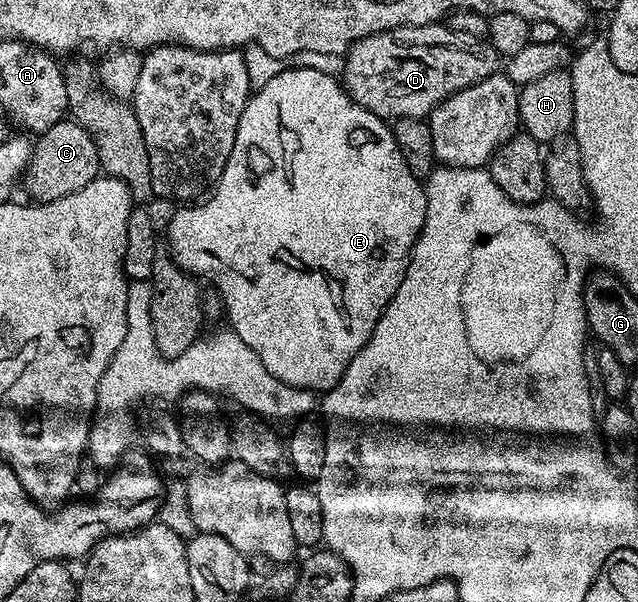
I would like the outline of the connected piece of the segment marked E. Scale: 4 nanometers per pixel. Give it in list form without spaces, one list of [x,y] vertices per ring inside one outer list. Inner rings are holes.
[[[292,67],[283,73],[279,73],[279,77],[271,77],[271,81],[267,81],[267,85],[256,88],[250,94],[249,103],[243,109],[243,117],[239,117],[239,129],[235,133],[235,145],[231,149],[231,157],[227,157],[227,165],[217,179],[212,191],[213,196],[202,207],[195,207],[197,205],[181,205],[177,207],[178,211],[174,213],[173,220],[169,223],[170,254],[177,257],[180,256],[179,253],[193,253],[205,260],[205,275],[217,286],[217,291],[221,294],[222,301],[225,302],[225,311],[229,314],[228,326],[257,354],[259,361],[263,361],[263,365],[267,365],[267,370],[270,373],[275,373],[275,377],[279,377],[279,381],[283,381],[292,387],[298,387],[304,391],[312,391],[314,393],[326,393],[336,386],[355,355],[367,345],[367,341],[371,337],[371,333],[375,329],[383,309],[391,301],[391,297],[395,297],[395,289],[399,289],[399,285],[407,273],[407,265],[413,255],[413,246],[417,244],[417,238],[421,235],[423,221],[427,213],[427,197],[425,196],[422,180],[415,178],[411,173],[411,169],[407,169],[407,161],[403,161],[403,153],[399,153],[399,145],[395,141],[390,124],[386,120],[381,119],[367,109],[363,109],[363,105],[356,103],[334,76],[327,73],[319,73],[319,69]]]

